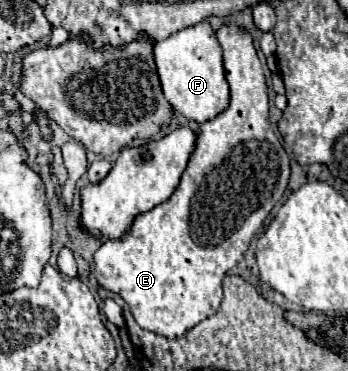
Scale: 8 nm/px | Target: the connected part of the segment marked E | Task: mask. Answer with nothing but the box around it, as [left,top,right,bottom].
[94,26,290,338]

